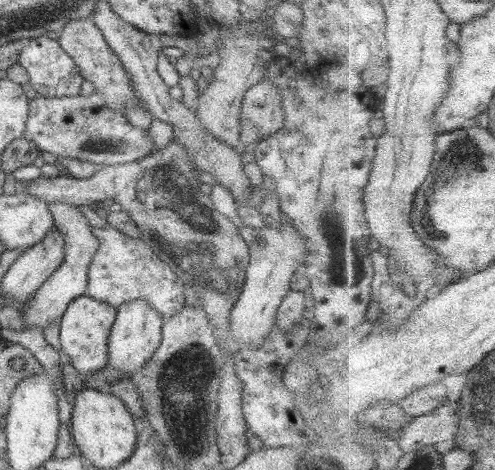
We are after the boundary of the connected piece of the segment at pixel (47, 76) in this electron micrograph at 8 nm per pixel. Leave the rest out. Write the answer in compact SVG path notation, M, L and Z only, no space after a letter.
M41 36L26 38L23 42L24 46L19 54L18 62L28 71L30 82L37 94L48 98L80 94L81 84L85 79L75 60L61 47L59 40Z

